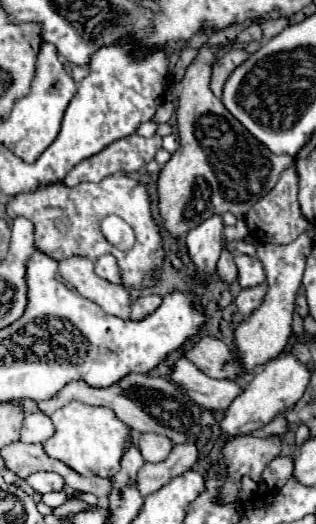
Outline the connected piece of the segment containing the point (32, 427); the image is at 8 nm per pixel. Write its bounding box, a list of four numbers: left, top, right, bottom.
[20,410,54,444]

